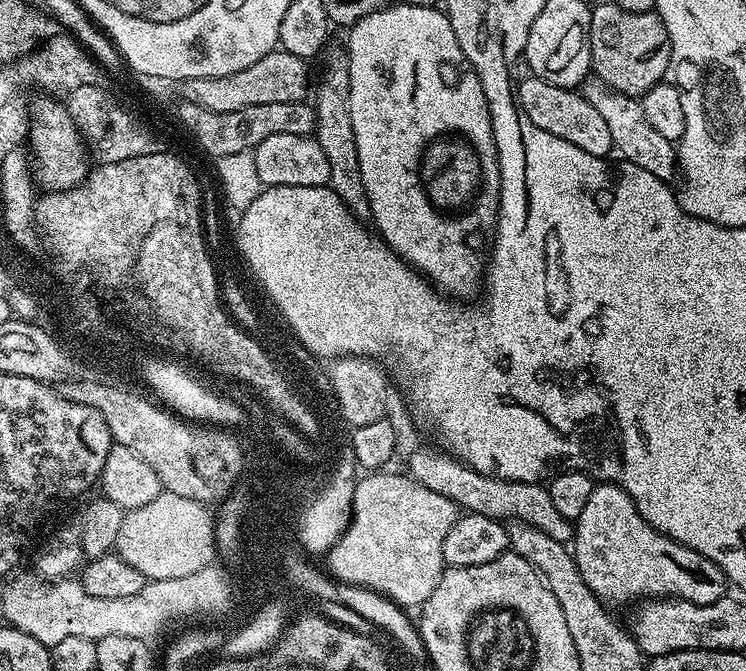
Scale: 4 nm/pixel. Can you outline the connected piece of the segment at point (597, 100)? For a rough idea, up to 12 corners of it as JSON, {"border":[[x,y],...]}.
{"border":[[595,78],[582,94],[612,147],[654,178],[677,179],[677,145],[646,122],[639,99]]}

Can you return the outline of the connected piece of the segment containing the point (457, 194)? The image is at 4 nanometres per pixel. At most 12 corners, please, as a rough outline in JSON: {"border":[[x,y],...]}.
{"border":[[447,11],[347,29],[375,231],[452,298],[500,212]]}

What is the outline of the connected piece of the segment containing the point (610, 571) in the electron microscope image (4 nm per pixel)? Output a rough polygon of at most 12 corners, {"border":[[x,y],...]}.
{"border":[[597,483],[570,551],[605,605],[709,604],[730,585]]}

